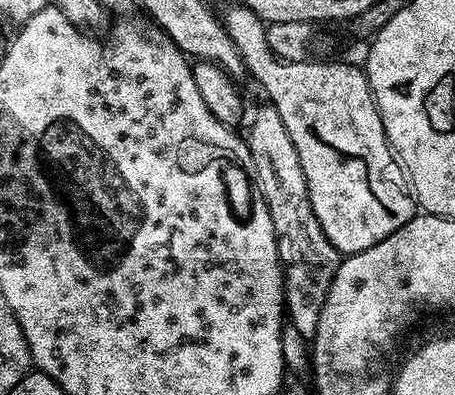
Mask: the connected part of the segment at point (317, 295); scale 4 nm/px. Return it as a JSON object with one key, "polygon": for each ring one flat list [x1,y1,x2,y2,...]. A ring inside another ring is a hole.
{"polygon":[[264,103,250,121,251,117,246,133,252,160,250,172,256,178,258,191,262,191,266,211,270,211,270,223,274,223,280,268,284,271,286,317,305,338,311,339,318,331,318,319,342,255,334,243,326,239,326,231,322,231,322,223,318,223,318,215,314,215,314,207,310,207,306,175,302,175,302,163,298,163,298,151,294,151,294,139,290,139,282,115,278,115,273,105]]}

